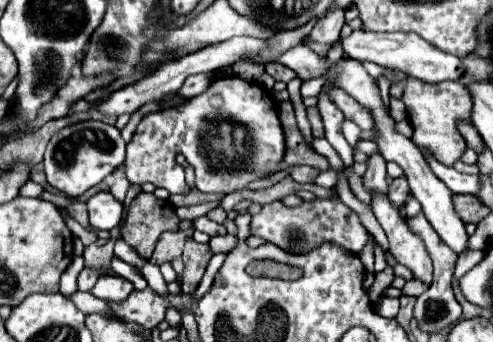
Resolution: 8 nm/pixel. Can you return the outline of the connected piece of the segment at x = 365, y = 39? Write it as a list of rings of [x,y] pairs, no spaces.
[[[354,30],[348,38],[342,40],[344,52],[362,62],[374,62],[390,70],[400,70],[408,76],[414,76],[418,80],[436,84],[446,80],[460,80],[464,76],[464,64],[458,56],[452,56],[444,50],[438,50],[434,44],[420,38],[416,32],[368,32]]]

